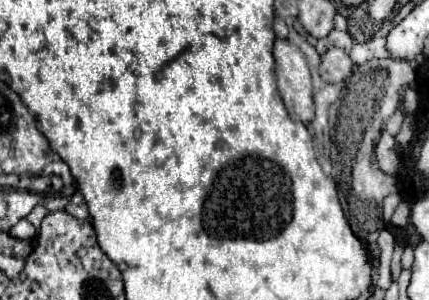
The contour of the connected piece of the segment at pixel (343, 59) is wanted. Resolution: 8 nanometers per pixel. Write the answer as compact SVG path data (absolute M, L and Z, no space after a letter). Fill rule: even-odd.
M329 49L321 57L319 73L321 73L325 83L341 85L351 75L351 71L353 71L353 63L351 63L349 55L343 49Z

